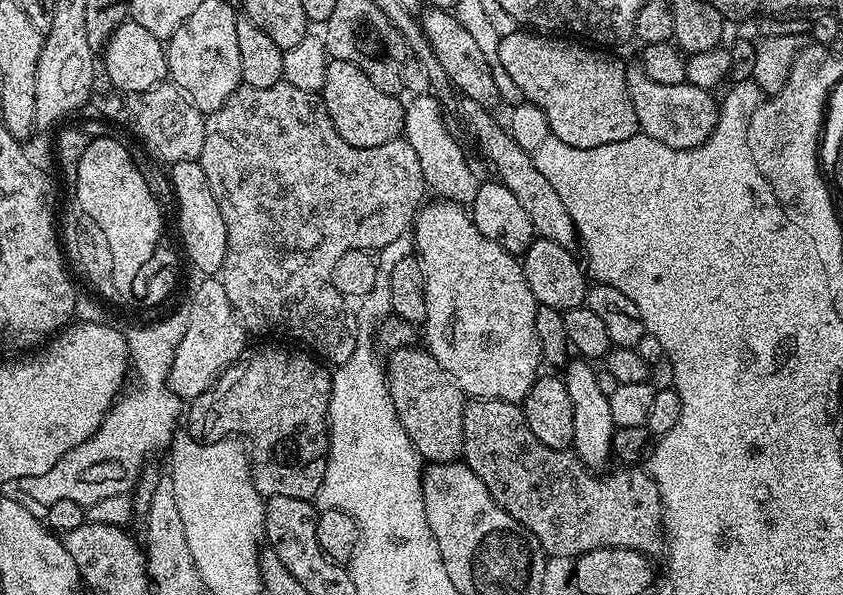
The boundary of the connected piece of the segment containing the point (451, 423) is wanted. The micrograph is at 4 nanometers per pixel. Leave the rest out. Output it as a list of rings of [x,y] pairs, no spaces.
[[[405,346],[397,348],[386,360],[386,375],[390,398],[394,398],[394,410],[410,434],[410,442],[418,450],[421,461],[428,464],[450,464],[459,461],[464,454],[462,418],[466,397],[438,366],[438,362],[423,347]]]

